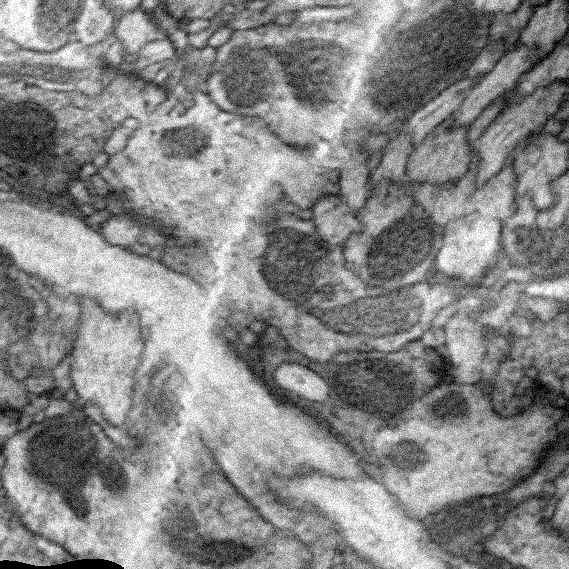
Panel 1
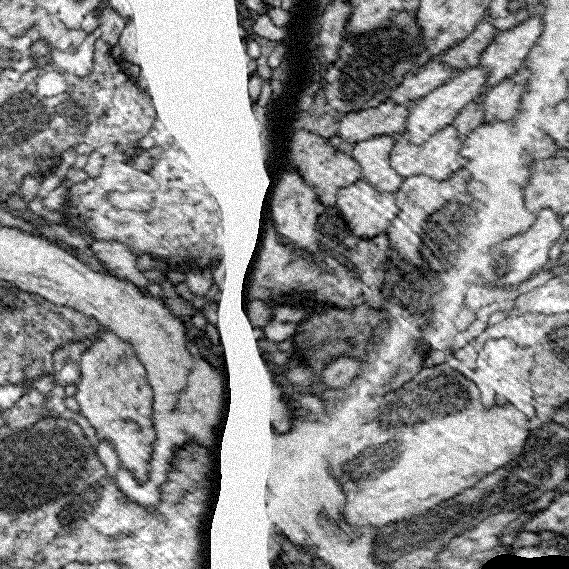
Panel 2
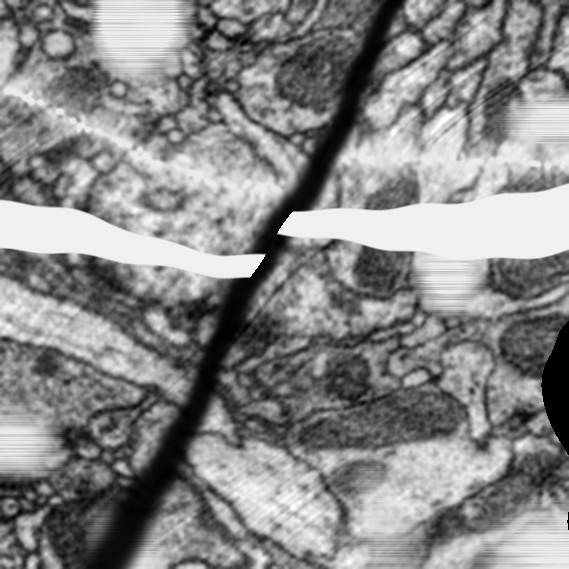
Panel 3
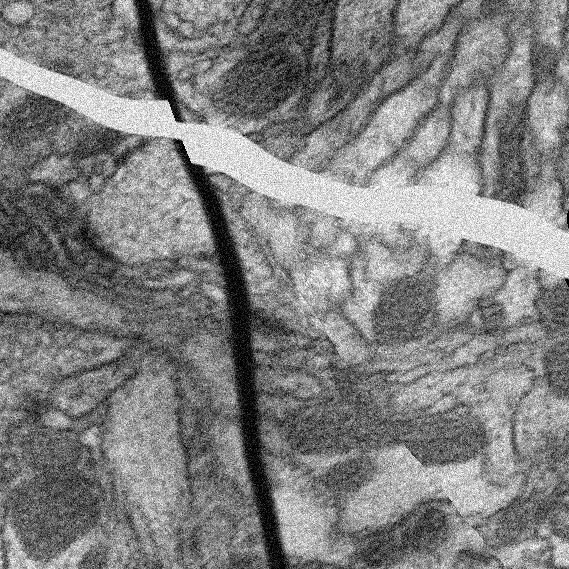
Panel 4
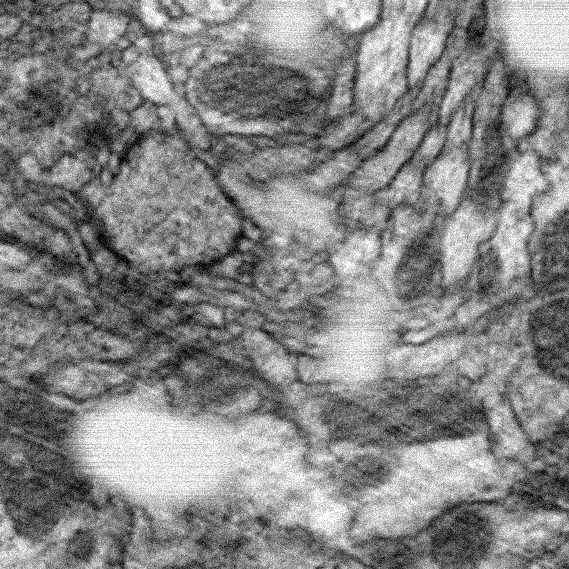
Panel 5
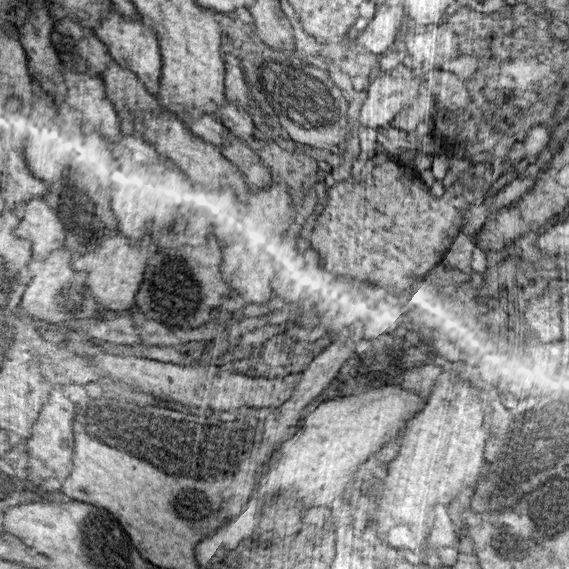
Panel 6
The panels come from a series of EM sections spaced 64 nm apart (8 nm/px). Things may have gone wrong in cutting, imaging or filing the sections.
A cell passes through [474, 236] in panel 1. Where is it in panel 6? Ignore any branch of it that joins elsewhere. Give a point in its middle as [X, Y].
[55, 296]

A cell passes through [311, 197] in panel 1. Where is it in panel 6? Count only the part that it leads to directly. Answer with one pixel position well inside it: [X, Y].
[269, 215]

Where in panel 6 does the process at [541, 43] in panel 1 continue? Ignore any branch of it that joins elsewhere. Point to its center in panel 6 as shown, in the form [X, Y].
[87, 111]

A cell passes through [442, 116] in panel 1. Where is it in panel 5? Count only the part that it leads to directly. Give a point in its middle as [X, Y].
[326, 178]

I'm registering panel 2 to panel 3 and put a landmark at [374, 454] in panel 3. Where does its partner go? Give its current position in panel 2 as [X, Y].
[383, 443]

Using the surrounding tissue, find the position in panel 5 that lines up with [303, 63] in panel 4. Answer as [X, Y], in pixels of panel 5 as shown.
[324, 87]

